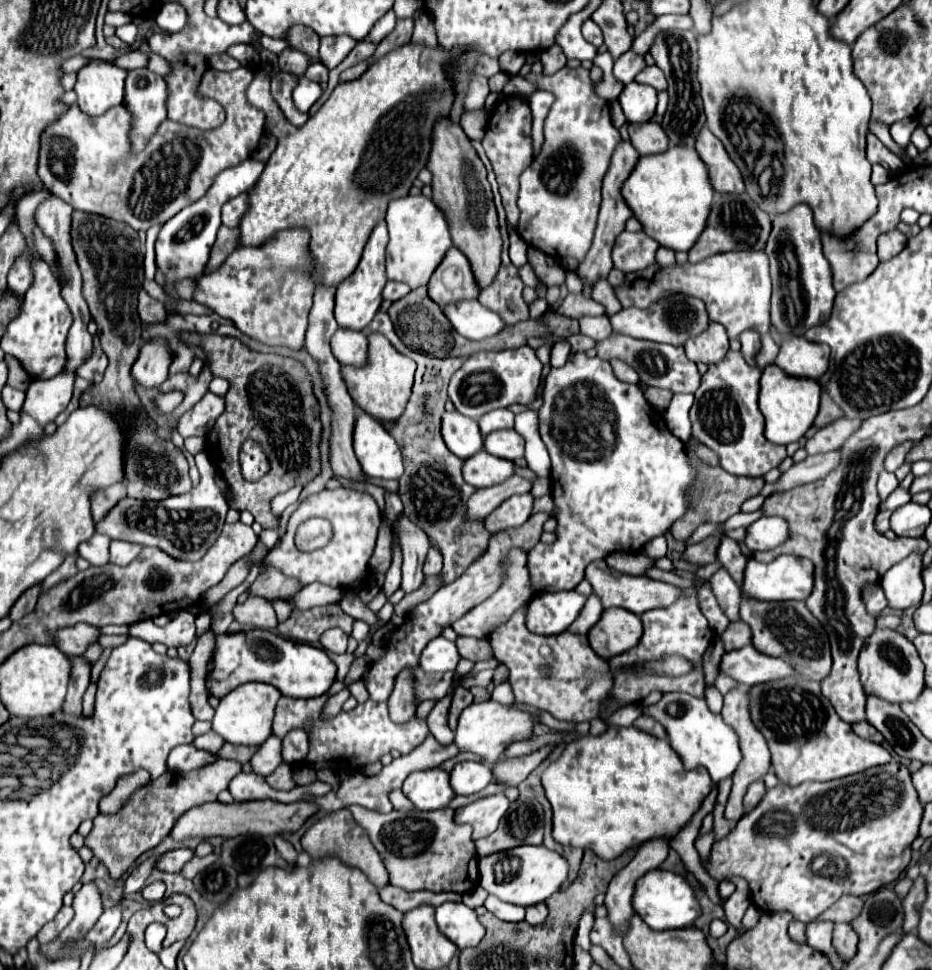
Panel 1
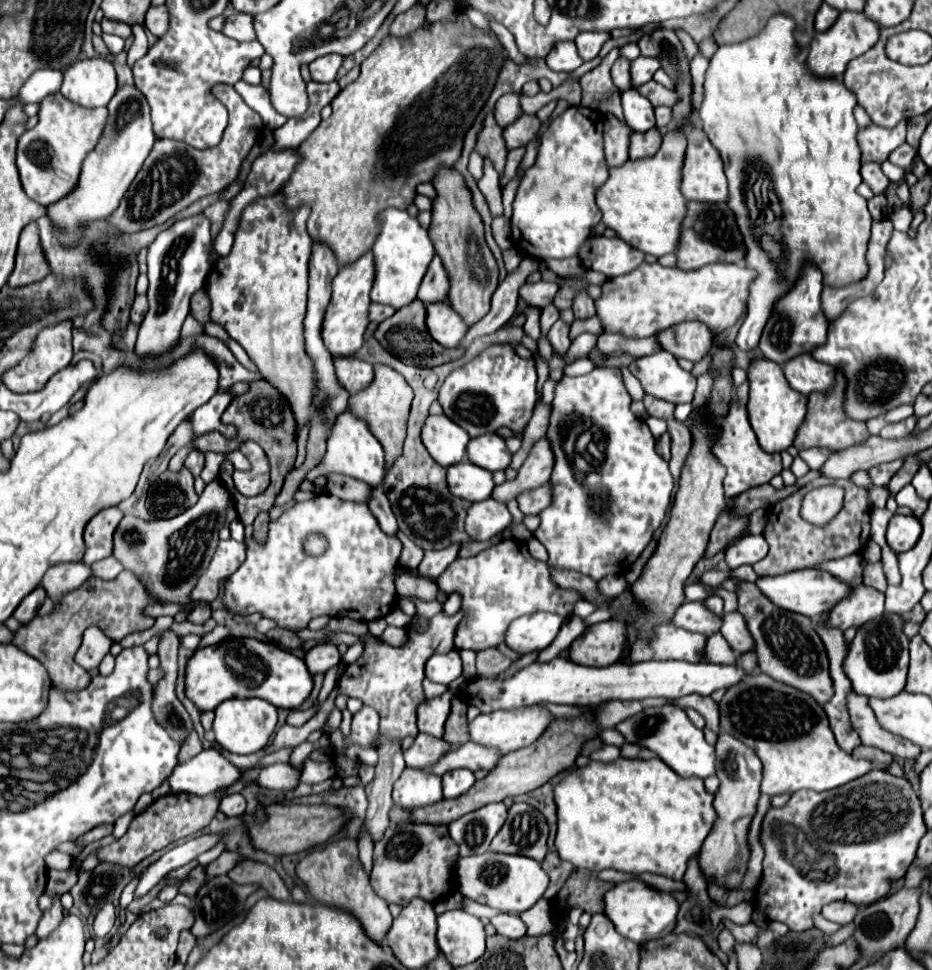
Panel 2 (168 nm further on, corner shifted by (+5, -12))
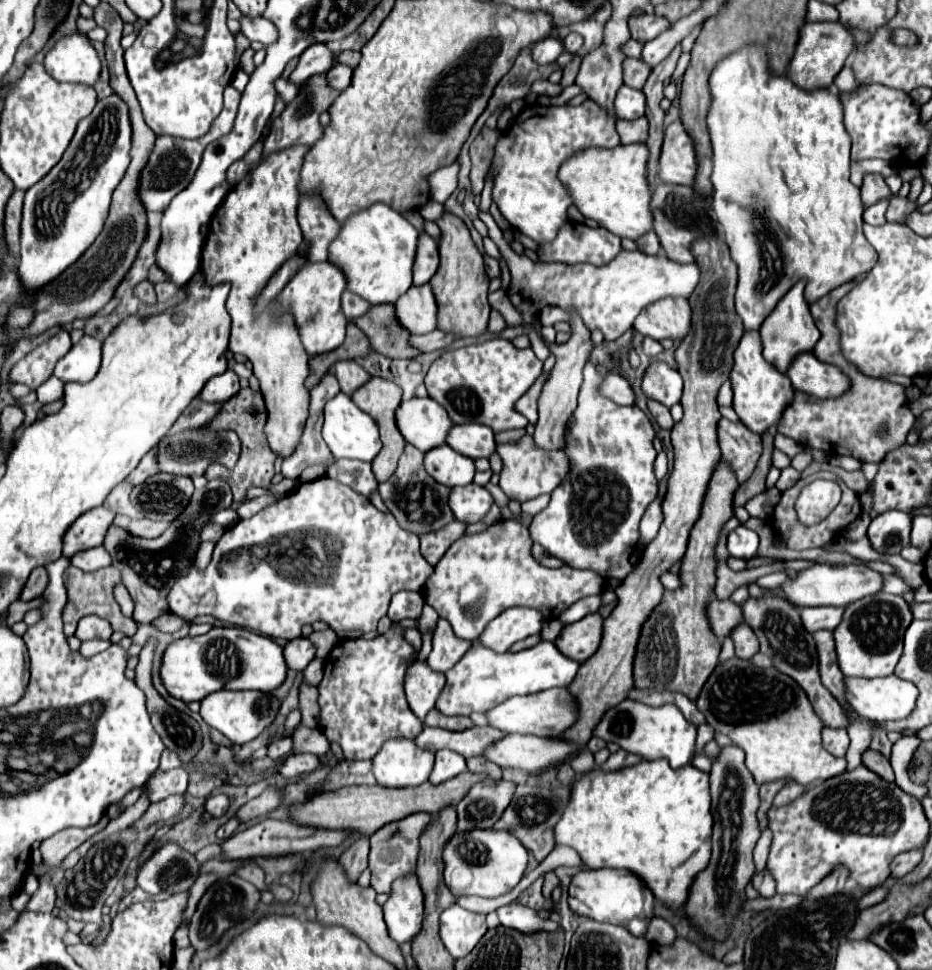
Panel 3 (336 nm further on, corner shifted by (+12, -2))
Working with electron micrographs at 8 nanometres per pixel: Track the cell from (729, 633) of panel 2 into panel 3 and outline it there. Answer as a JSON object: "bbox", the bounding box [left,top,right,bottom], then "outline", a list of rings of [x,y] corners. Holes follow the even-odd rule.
{"bbox":[731,623,759,659],"outline":[[[741,623],[731,633],[731,639],[735,643],[735,655],[741,659],[751,659],[759,651],[759,639],[755,637],[753,629],[747,623]]]}

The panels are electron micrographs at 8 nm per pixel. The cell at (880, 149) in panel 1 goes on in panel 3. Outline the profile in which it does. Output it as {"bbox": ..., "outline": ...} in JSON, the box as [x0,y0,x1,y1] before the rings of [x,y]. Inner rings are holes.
{"bbox":[861,175,893,207],"outline":[[[867,175],[865,177],[863,187],[861,187],[861,197],[867,207],[871,207],[883,199],[891,199],[891,195],[893,193],[881,175]]]}

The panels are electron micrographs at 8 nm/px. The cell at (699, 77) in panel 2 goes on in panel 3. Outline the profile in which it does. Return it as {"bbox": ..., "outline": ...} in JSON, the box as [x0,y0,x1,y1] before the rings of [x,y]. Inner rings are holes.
{"bbox":[559,143,653,239],"outline":[[[643,143],[617,145],[613,149],[587,149],[585,153],[577,153],[577,157],[569,157],[569,161],[561,165],[559,181],[587,219],[597,221],[617,237],[639,239],[653,225],[649,213],[651,189],[647,183],[647,157],[649,151]]]}

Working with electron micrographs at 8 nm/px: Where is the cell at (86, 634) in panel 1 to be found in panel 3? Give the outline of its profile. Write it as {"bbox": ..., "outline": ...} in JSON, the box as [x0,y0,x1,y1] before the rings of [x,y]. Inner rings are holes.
{"bbox":[75,615,113,641],"outline":[[[87,615],[79,621],[79,627],[75,631],[75,637],[79,641],[89,641],[89,639],[109,639],[113,633],[109,621],[97,617],[97,615]]]}

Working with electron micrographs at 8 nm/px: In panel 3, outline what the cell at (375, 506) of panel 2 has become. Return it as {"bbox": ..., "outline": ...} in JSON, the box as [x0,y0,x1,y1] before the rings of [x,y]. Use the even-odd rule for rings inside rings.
{"bbox":[327,459,377,495],"outline":[[[337,459],[335,465],[329,467],[327,475],[331,479],[337,479],[351,489],[355,489],[361,495],[371,495],[371,491],[377,489],[377,479],[371,471],[371,463],[365,461],[349,461],[349,459]]]}

